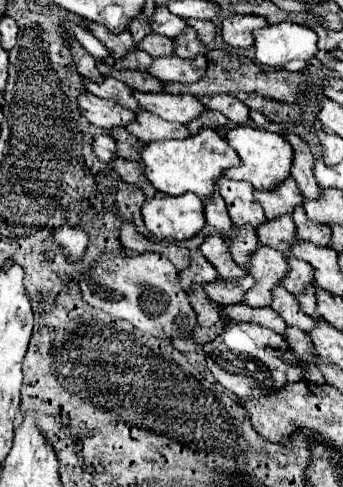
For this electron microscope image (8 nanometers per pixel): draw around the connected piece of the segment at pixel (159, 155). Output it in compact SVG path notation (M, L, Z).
M205 127L197 135L189 139L173 139L173 141L153 141L141 147L139 165L143 167L143 175L147 181L161 191L163 195L183 195L187 191L199 195L201 199L209 197L215 189L215 179L223 175L225 167L233 167L239 163L237 153L229 147L229 143L213 129Z

